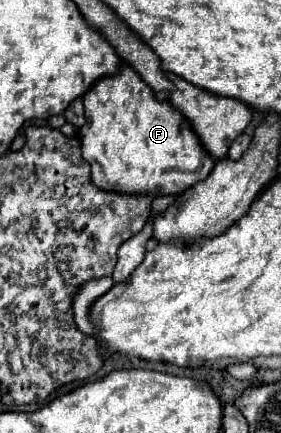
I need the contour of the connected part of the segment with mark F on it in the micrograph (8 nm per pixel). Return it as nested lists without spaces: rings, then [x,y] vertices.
[[[123,64],[113,76],[103,76],[99,82],[95,82],[93,88],[83,94],[83,104],[87,122],[81,128],[81,148],[85,160],[91,164],[91,180],[97,188],[123,194],[183,194],[199,180],[205,180],[215,166],[209,152],[205,152],[201,138],[191,128],[191,122],[177,108],[173,108],[173,104],[157,100],[155,92],[129,64]]]

